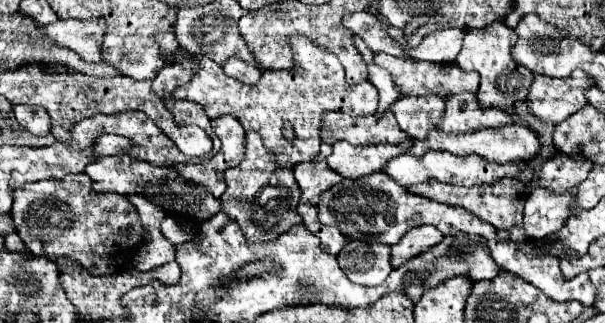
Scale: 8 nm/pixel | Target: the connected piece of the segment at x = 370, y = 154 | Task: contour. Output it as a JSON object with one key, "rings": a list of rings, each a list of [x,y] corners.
{"rings":[[[336,141],[328,165],[342,177],[360,179],[384,171],[384,163],[408,151],[410,145],[412,141],[406,141],[404,145],[350,145],[346,141]]]}

